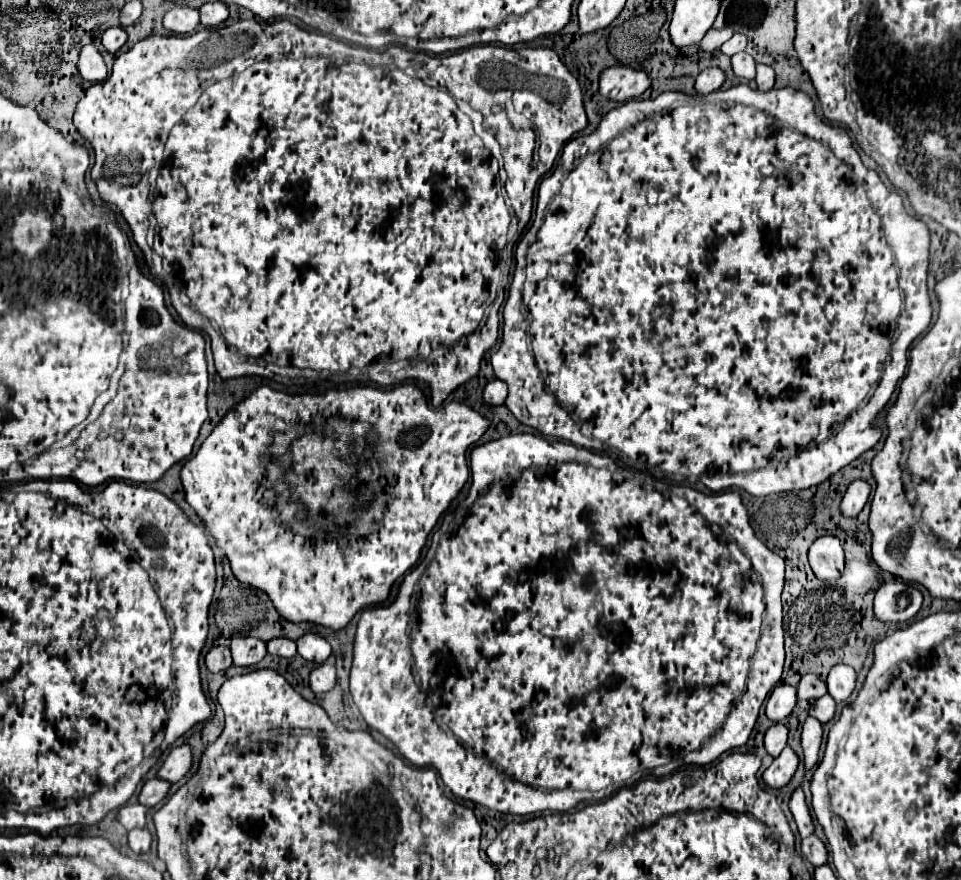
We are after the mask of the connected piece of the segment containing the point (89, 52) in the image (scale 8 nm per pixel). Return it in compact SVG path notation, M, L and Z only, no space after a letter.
M87 45L81 49L81 55L79 55L79 63L77 63L77 69L81 73L81 77L85 81L103 81L107 77L107 67L105 67L105 61L99 53L99 49L95 45Z

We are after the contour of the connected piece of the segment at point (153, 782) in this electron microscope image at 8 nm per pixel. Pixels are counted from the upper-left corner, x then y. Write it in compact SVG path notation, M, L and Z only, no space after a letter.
M159 777L149 779L149 781L143 785L141 793L139 793L139 803L147 805L147 807L159 805L159 803L167 797L169 787L171 787L171 783L165 781L165 779L159 779Z

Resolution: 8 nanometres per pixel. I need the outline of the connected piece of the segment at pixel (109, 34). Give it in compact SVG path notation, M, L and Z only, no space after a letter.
M111 27L111 29L107 29L103 33L103 39L101 39L105 51L109 51L109 53L117 53L125 41L127 41L127 33L125 33L123 27Z

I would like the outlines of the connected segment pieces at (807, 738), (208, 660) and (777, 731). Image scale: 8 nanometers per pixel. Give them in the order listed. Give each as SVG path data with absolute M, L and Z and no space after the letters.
M807 717L803 723L803 733L801 733L801 747L805 755L805 767L811 769L817 759L819 759L819 747L821 747L821 725L815 717Z
M219 645L219 647L211 647L211 651L207 653L205 657L205 665L211 673L219 673L219 671L225 671L233 665L233 659L231 659L231 651L229 647L225 645Z
M775 723L765 733L765 749L771 757L777 757L787 745L787 727L783 723Z

